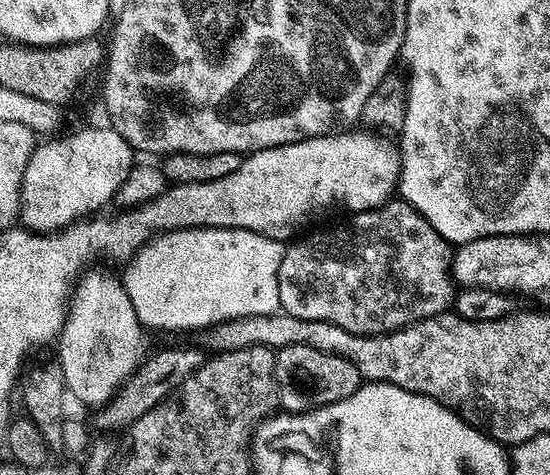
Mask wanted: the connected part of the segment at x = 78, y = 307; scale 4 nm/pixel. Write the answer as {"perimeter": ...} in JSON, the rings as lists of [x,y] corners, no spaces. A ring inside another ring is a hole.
{"perimeter":[[[114,280],[114,283],[111,284],[110,302],[98,302],[101,294],[101,288],[94,286],[91,288],[90,294],[83,296],[82,302],[71,301],[66,322],[62,326],[62,333],[56,339],[56,347],[58,346],[56,361],[64,372],[69,397],[73,401],[75,398],[76,401],[83,402],[86,406],[94,406],[93,408],[105,406],[148,357],[147,331],[144,329],[142,321],[136,316],[136,308],[132,308],[132,300],[128,300],[128,292],[122,286],[121,281]]]}

